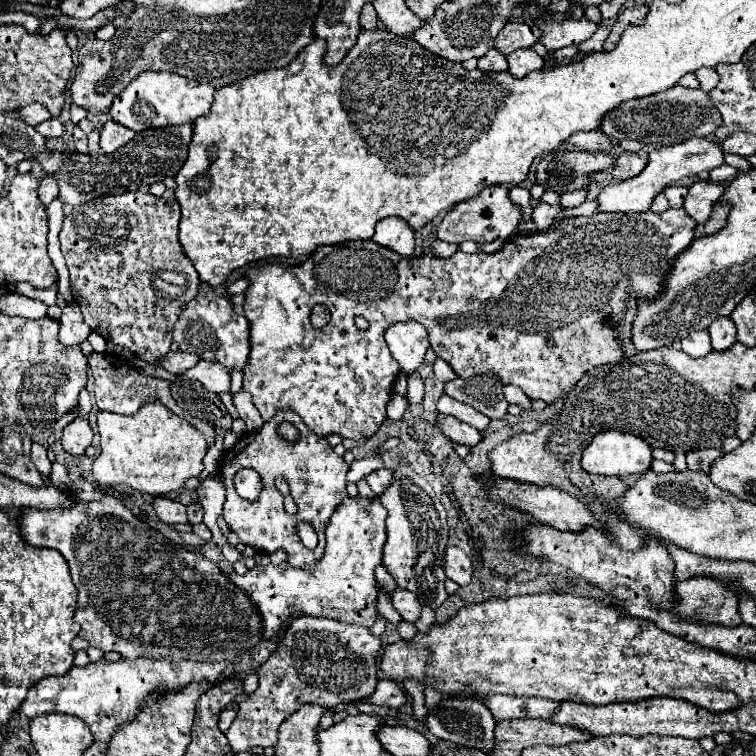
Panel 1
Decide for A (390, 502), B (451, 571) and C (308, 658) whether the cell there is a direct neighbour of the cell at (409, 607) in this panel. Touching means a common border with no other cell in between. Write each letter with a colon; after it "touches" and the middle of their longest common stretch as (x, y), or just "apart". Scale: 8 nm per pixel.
A: touches (412, 592)
B: apart
C: apart

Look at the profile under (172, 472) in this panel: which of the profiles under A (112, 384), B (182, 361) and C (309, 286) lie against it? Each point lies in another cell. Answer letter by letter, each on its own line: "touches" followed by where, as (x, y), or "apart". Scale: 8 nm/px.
A: touches (139, 408)
B: apart
C: apart

